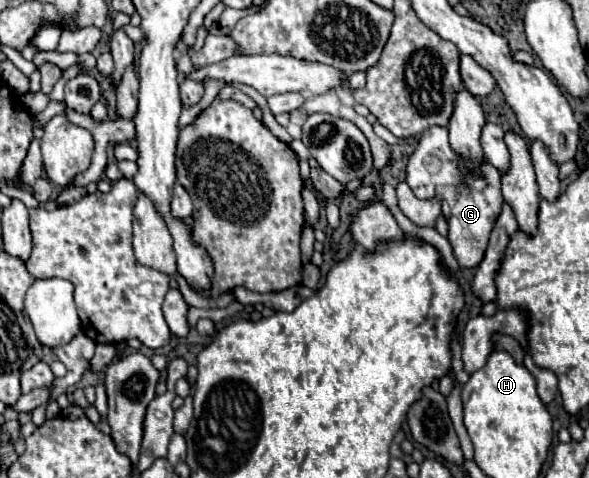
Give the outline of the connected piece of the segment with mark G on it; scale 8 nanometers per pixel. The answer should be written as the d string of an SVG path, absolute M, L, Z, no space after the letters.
M429 127L413 155L407 163L407 185L413 189L419 199L439 197L443 203L443 215L449 221L449 241L453 245L453 253L461 265L461 269L475 269L479 259L483 259L483 251L487 249L487 239L491 235L491 227L495 227L495 219L499 217L499 207L503 207L501 195L501 175L489 163L483 163L483 175L473 175L461 171L461 161L449 147L447 129L445 127Z

